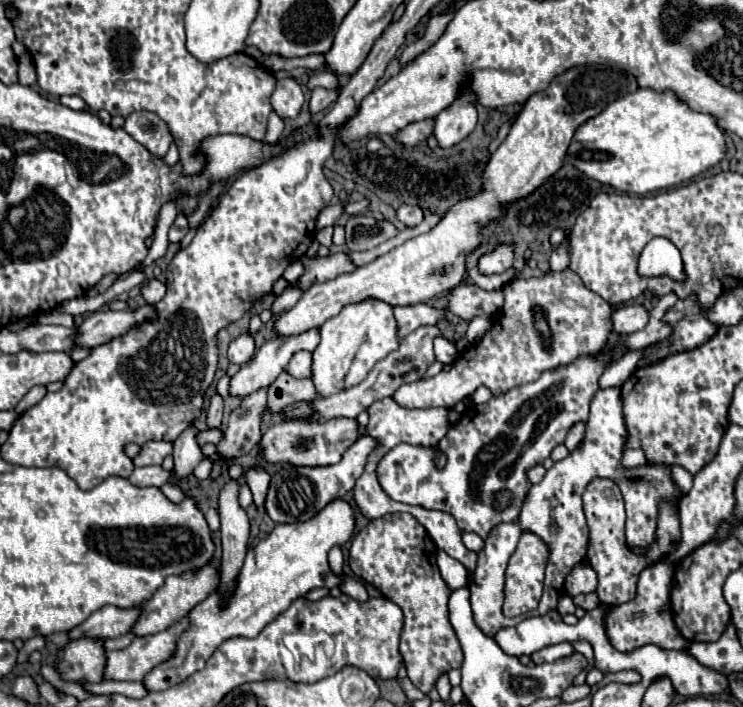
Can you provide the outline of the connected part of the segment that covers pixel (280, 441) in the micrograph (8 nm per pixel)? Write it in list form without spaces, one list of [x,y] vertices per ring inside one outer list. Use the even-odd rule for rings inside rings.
[[[328,418],[324,422],[320,420],[290,420],[290,422],[280,422],[276,426],[270,426],[264,434],[262,440],[258,442],[258,450],[264,462],[268,464],[290,464],[290,466],[330,466],[338,464],[344,456],[344,452],[358,440],[358,420],[356,418]]]

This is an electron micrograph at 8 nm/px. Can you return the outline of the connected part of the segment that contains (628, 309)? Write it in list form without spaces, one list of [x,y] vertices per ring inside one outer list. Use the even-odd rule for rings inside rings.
[[[624,306],[612,312],[612,332],[632,334],[646,326],[648,312],[642,306]]]

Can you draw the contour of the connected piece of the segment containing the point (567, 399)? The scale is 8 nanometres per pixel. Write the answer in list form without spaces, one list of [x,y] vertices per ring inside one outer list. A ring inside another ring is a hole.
[[[624,344],[602,348],[572,364],[548,370],[534,382],[492,396],[486,404],[470,406],[438,444],[448,458],[444,470],[436,470],[434,466],[436,448],[409,444],[392,448],[378,464],[380,486],[392,500],[452,514],[462,532],[480,536],[480,530],[492,530],[500,520],[514,522],[530,490],[526,472],[550,458],[552,450],[564,444],[568,430],[576,422],[588,420],[590,402],[600,390],[600,376],[610,362],[620,360],[626,352],[628,348]],[[498,488],[510,488],[514,492],[512,506],[502,512],[492,508]]]

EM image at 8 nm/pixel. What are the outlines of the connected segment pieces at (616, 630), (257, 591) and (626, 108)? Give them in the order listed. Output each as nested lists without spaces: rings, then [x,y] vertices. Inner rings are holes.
[[[660,560],[656,566],[650,566],[640,574],[638,594],[632,602],[610,608],[608,618],[604,618],[604,624],[608,630],[608,638],[612,646],[616,646],[616,650],[628,652],[638,646],[644,646],[644,642],[656,642],[658,646],[664,646],[668,650],[684,650],[686,646],[690,646],[690,642],[676,630],[672,616],[666,610],[672,576],[674,576],[672,564],[668,560]]]
[[[342,498],[332,500],[330,504],[326,504],[314,518],[306,520],[306,522],[298,522],[298,524],[276,524],[276,528],[268,534],[266,540],[258,542],[254,548],[248,550],[248,556],[244,560],[244,566],[238,574],[236,580],[236,590],[232,594],[232,598],[228,600],[226,606],[220,606],[220,596],[218,592],[210,594],[204,602],[200,602],[196,608],[190,610],[190,628],[180,636],[178,646],[176,646],[176,654],[172,660],[156,666],[150,674],[146,674],[144,678],[144,686],[148,690],[166,690],[168,686],[180,684],[182,680],[186,680],[190,674],[198,672],[204,668],[206,660],[214,654],[214,650],[228,638],[234,636],[244,636],[244,638],[256,638],[262,628],[270,622],[274,622],[294,600],[306,596],[310,590],[314,588],[336,588],[336,582],[340,582],[340,578],[336,574],[332,574],[330,566],[328,566],[328,552],[334,546],[344,546],[356,528],[356,514],[354,514],[354,506]]]
[[[638,88],[632,94],[608,104],[596,118],[588,120],[576,132],[572,146],[568,148],[568,162],[572,162],[584,176],[608,184],[628,194],[648,194],[682,184],[694,176],[718,166],[726,156],[726,136],[712,114],[696,112],[682,102],[672,90],[656,92],[652,88]]]

